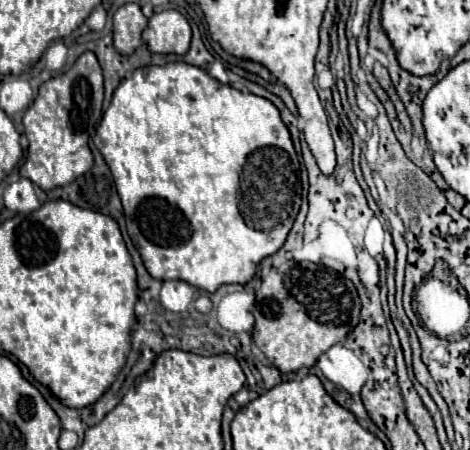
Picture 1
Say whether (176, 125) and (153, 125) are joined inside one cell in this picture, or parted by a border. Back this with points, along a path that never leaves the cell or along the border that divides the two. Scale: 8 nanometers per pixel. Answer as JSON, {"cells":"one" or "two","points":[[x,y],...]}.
{"cells":"one","points":[[165,124]]}

